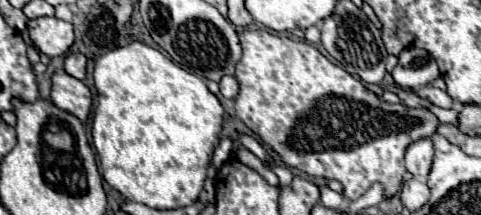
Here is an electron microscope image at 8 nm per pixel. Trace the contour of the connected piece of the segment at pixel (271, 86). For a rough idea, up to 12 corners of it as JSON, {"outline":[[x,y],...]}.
{"outline":[[240,31],[236,115],[358,199],[400,189],[428,109],[306,41]]}

